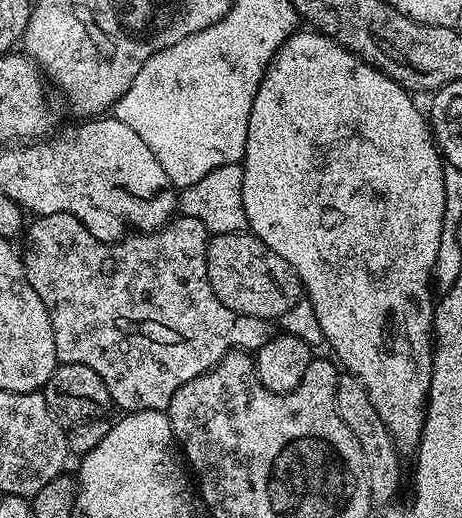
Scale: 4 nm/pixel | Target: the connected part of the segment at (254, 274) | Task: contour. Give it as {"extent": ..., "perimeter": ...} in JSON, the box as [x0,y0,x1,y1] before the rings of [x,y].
{"extent":[208,232,302,321],"perimeter":[[[230,232],[225,235],[213,234],[208,241],[208,280],[222,305],[242,313],[246,317],[258,317],[269,321],[278,321],[284,313],[302,299],[300,278],[294,269],[278,253],[274,253],[251,233]]]}

